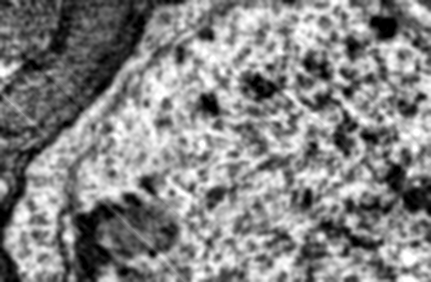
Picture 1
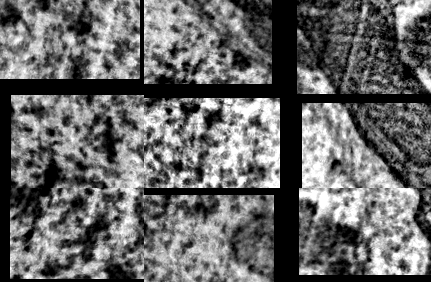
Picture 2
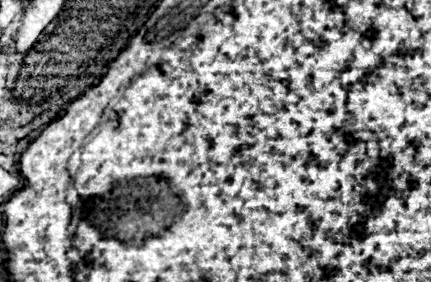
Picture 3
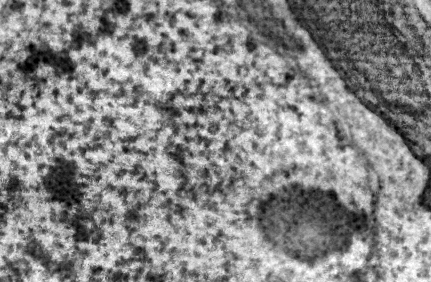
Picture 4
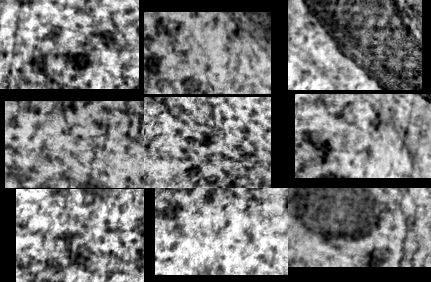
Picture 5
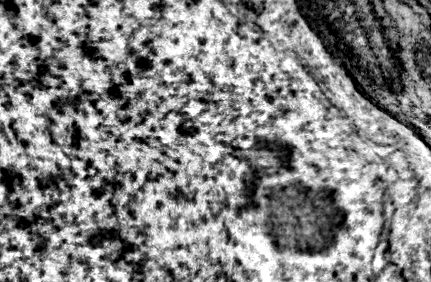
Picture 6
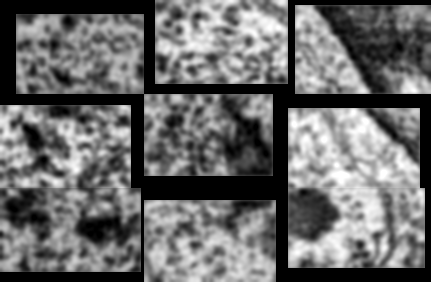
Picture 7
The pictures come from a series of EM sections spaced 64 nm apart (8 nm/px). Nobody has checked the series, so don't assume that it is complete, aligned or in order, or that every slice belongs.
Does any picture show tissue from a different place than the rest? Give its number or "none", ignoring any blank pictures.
none

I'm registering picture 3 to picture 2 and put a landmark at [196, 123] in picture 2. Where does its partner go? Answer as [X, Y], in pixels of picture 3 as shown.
[242, 103]

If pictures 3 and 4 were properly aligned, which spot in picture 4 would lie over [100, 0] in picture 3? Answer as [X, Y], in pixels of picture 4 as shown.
[350, 14]

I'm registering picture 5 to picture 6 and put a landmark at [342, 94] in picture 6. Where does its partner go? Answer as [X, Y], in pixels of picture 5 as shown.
[360, 83]

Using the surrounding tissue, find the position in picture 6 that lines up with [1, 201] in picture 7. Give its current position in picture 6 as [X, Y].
[4, 204]

